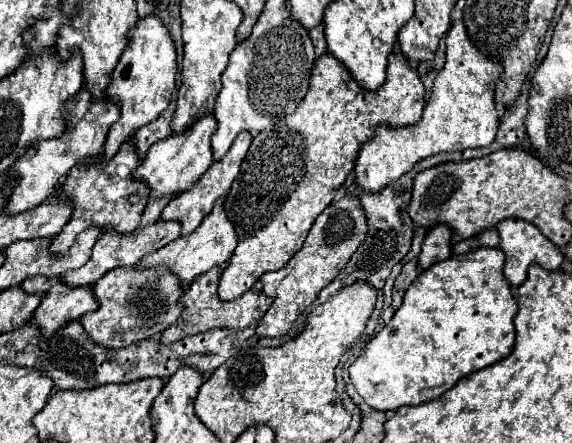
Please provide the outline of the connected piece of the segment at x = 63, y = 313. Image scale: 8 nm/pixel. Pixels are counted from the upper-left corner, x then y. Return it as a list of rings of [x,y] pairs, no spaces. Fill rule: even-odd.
[[[45,276],[29,278],[21,288],[29,294],[41,294],[41,304],[35,310],[33,322],[41,328],[43,336],[51,336],[65,324],[97,310],[93,288],[65,288],[61,280],[45,280]]]

